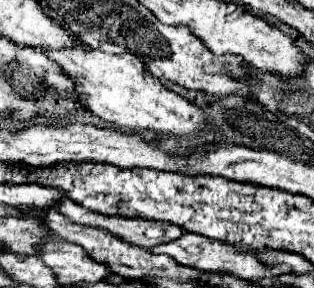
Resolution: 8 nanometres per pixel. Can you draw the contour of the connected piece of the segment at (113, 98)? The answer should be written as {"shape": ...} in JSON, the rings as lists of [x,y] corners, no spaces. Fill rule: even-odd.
{"shape":[[[38,48],[50,60],[54,60],[62,72],[76,84],[80,104],[84,104],[92,114],[102,120],[128,130],[154,130],[154,132],[178,132],[188,136],[194,128],[200,128],[202,112],[186,98],[172,90],[166,90],[158,78],[144,70],[142,58],[134,54],[114,56],[102,50],[90,48]]]}

